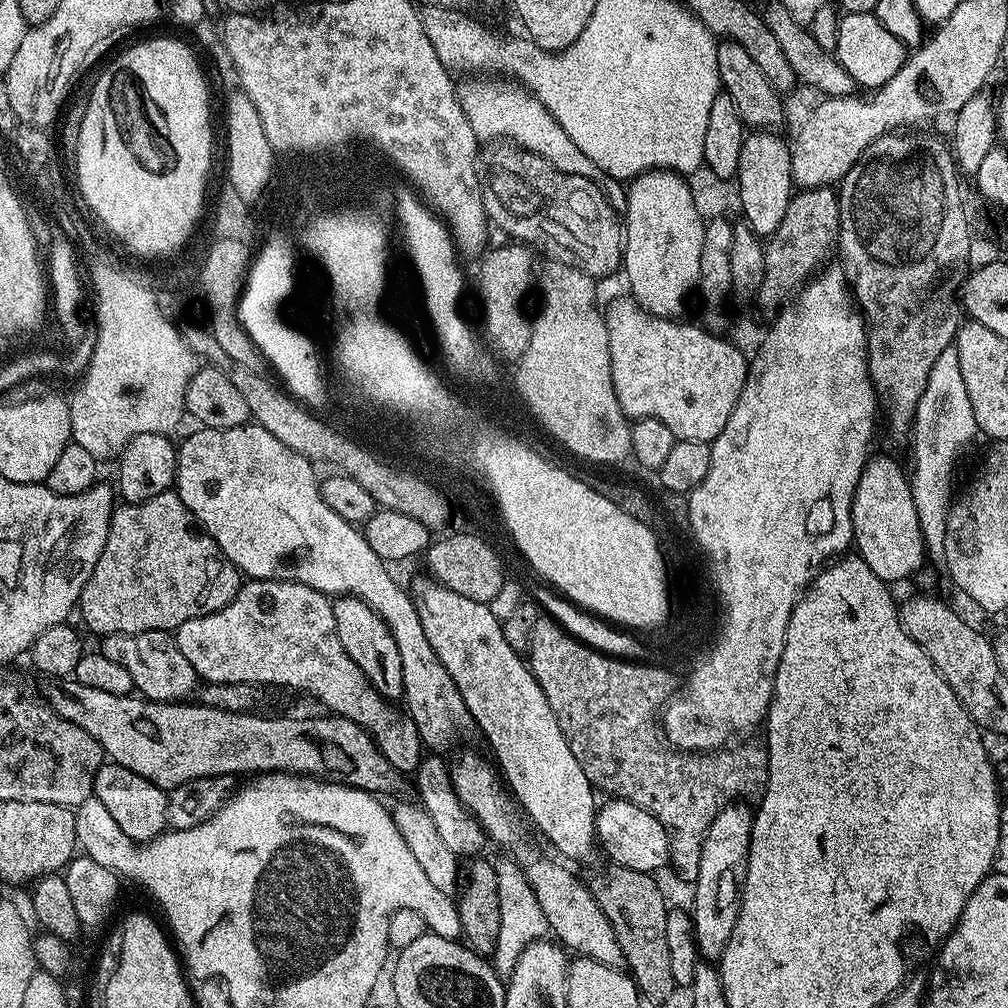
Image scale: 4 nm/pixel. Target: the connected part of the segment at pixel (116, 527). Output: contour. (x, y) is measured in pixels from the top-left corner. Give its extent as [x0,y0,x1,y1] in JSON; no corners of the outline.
[78,490,242,638]

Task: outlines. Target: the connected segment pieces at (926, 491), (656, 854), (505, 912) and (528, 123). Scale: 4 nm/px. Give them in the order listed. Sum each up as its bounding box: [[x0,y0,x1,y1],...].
[[908,347,978,557],[596,798,669,874],[490,854,549,978],[458,78,602,181]]

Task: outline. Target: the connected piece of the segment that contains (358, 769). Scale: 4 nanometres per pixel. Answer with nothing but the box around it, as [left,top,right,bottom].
[43,678,405,794]

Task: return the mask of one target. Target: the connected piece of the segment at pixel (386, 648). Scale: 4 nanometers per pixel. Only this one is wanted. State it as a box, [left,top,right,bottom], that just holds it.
[332,596,404,702]

